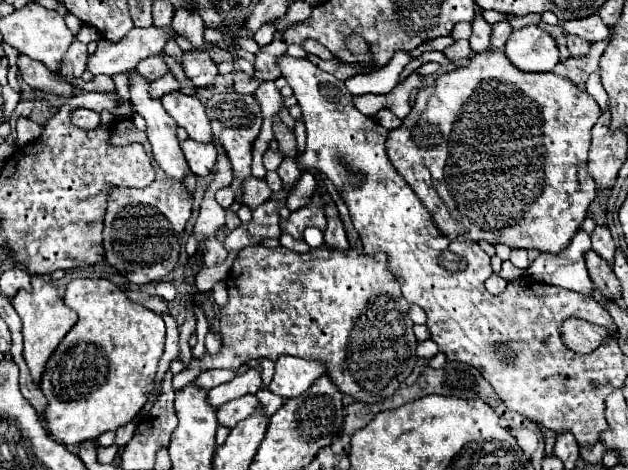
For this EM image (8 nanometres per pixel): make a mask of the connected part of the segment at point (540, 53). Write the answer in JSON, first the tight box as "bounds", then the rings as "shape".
{"bounds":[504,25,560,71],"shape":[[[536,25],[512,31],[504,53],[522,71],[552,71],[560,61],[556,41]]]}

